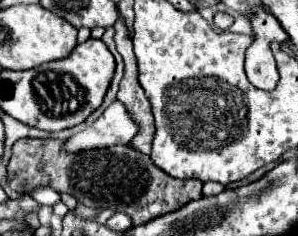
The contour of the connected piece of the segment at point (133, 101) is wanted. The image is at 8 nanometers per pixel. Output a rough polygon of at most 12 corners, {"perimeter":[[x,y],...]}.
{"perimeter":[[118,19],[116,49],[124,59],[118,99],[140,125],[130,145],[150,153],[154,117],[138,83],[132,39]]}

